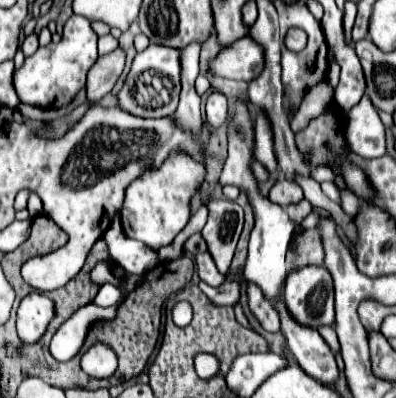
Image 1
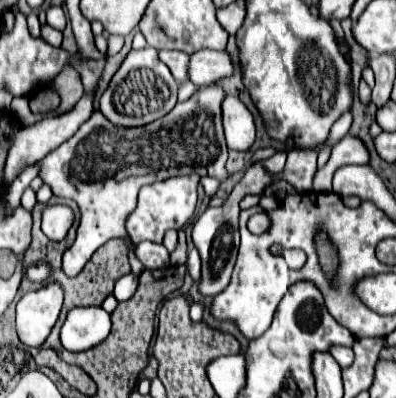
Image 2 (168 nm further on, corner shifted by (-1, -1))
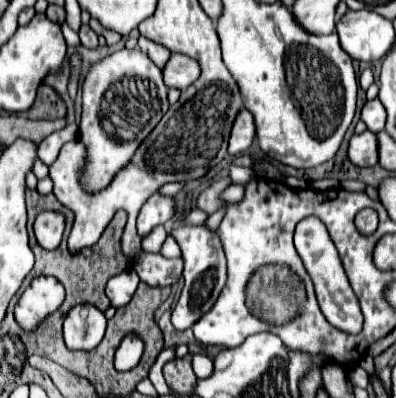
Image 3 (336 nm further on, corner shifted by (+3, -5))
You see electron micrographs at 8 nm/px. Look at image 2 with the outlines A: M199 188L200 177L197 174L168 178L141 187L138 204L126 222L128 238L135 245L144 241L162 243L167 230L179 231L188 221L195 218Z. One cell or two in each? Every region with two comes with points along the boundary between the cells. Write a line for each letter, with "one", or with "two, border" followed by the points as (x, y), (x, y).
A: one

